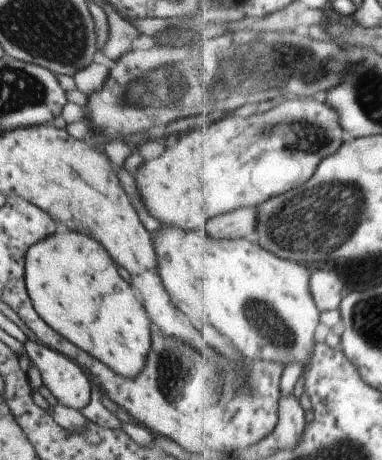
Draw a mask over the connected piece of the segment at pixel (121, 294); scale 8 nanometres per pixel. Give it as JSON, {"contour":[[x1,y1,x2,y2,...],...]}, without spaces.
{"contour":[[56,232,52,238,34,244,25,254,24,280,34,310,52,330,92,354,118,376,134,378,140,374,152,344,149,316,134,298,132,286,120,278,116,264,94,238,76,232]]}

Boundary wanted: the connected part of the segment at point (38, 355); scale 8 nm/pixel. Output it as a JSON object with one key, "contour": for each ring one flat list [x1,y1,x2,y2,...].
{"contour":[[26,340,26,354,38,368,43,385,65,407,81,411,92,400,90,381,81,368,62,353]]}

